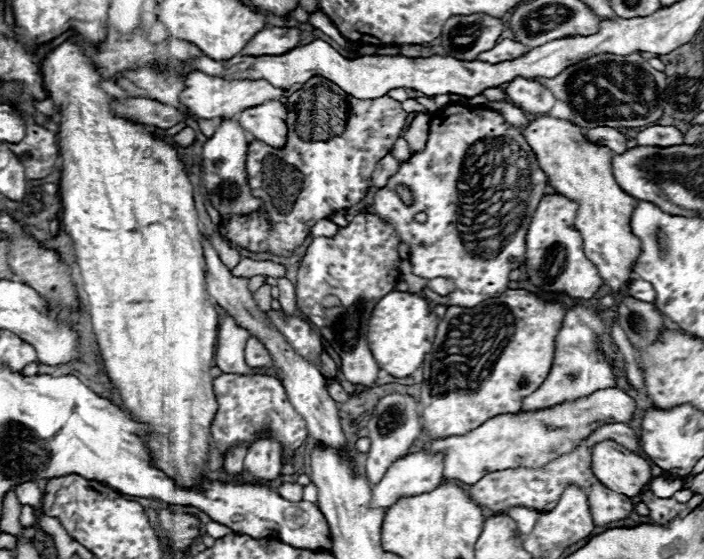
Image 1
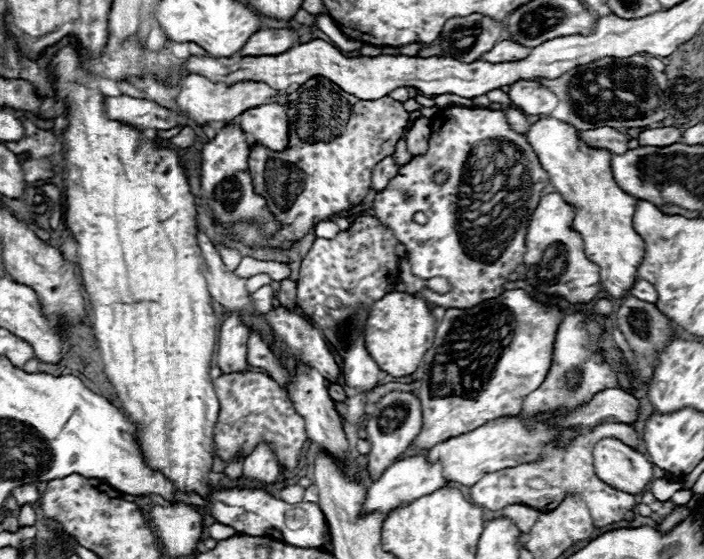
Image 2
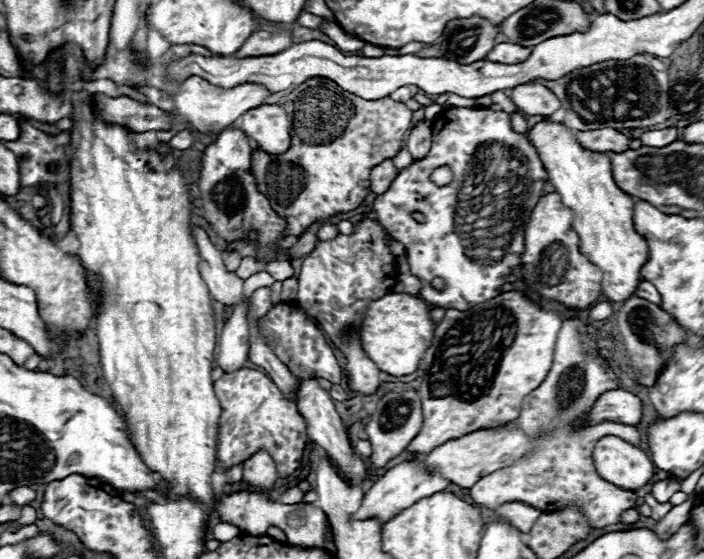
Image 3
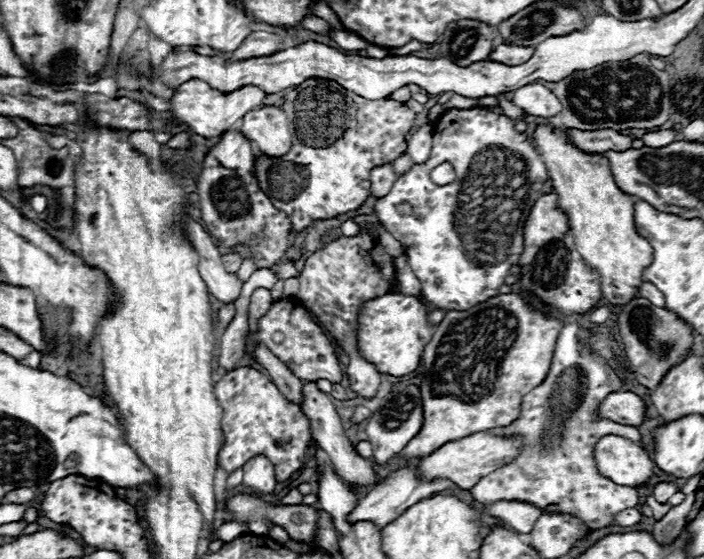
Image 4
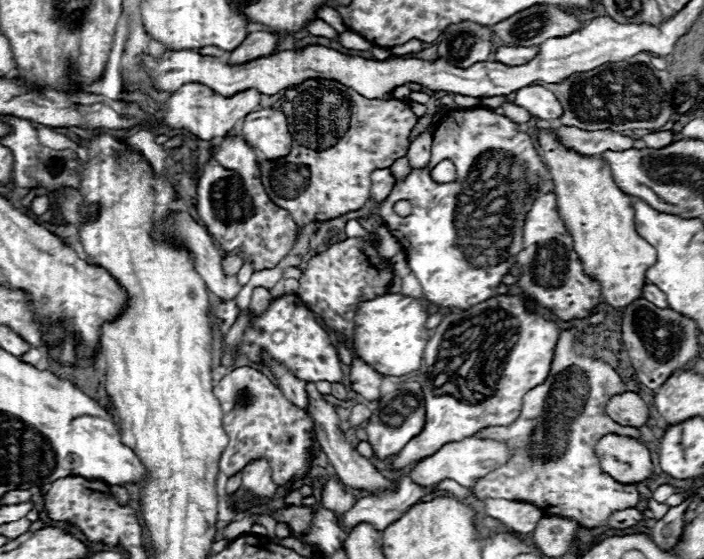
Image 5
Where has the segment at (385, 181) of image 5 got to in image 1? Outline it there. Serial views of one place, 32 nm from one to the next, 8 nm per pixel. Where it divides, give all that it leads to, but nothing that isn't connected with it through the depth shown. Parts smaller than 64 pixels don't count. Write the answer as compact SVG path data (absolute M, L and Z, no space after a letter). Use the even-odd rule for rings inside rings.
M386 154L386 156L376 164L376 170L374 170L374 174L372 174L372 184L374 184L376 188L386 186L388 178L396 174L398 166L400 166L400 162L394 158L394 154Z

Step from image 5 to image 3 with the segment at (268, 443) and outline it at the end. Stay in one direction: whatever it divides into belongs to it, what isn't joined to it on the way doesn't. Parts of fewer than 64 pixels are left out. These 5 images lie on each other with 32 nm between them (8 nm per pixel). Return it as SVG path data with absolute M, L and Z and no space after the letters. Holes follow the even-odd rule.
M242 368L230 374L224 374L220 380L214 382L214 392L220 400L220 422L218 422L218 460L224 468L232 464L240 464L250 458L256 450L266 448L278 466L278 474L286 478L292 474L302 460L308 434L306 434L306 420L298 412L296 404L288 400L280 388L272 382L270 376Z

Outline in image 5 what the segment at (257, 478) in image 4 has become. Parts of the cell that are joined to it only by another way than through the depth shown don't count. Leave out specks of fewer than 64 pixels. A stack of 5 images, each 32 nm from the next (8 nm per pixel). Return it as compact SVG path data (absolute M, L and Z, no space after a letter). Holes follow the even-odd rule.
M264 458L248 462L242 470L242 486L256 498L272 498L276 494L276 484L272 480L270 464Z

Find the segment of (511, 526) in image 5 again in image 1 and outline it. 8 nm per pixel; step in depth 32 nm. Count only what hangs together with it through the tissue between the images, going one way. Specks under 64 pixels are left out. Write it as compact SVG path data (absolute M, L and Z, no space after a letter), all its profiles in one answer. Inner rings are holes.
M510 508L510 510L508 510L508 516L516 522L520 534L530 534L530 530L534 528L534 524L536 524L536 520L538 520L538 514L540 514L540 512L536 512L536 510L526 510L526 508Z

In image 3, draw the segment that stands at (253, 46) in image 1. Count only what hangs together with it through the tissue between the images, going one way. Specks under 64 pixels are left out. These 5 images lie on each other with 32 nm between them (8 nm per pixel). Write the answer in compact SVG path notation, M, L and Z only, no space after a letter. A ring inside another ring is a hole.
M258 30L250 34L250 38L242 44L238 52L234 52L236 58L246 58L246 56L272 56L282 50L286 50L292 44L292 34L286 30L280 32L266 32Z

